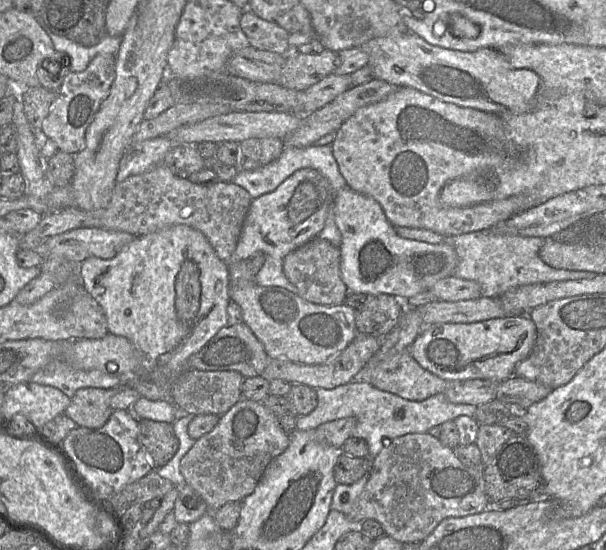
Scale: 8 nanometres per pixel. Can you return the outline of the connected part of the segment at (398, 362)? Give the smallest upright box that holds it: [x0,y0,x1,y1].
[369,349,447,402]

